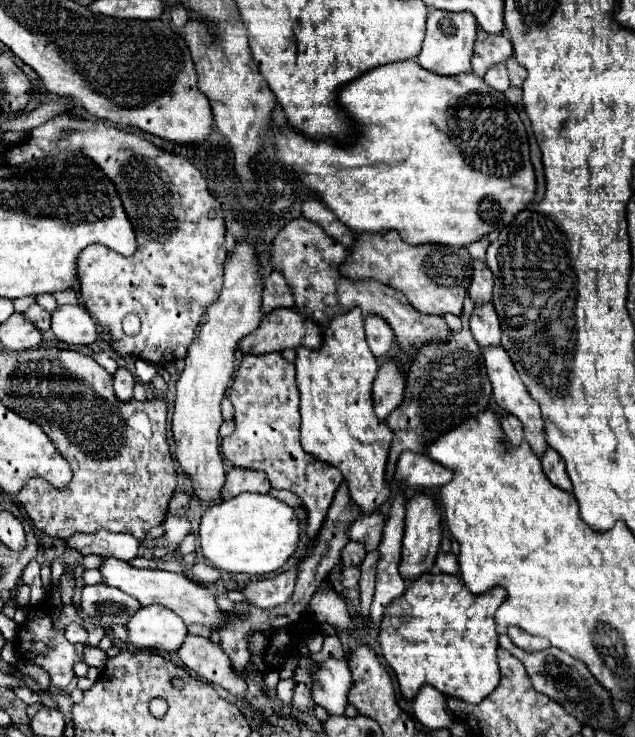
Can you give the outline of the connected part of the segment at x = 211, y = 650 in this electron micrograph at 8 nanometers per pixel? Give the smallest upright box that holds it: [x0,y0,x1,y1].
[178,635,248,705]

